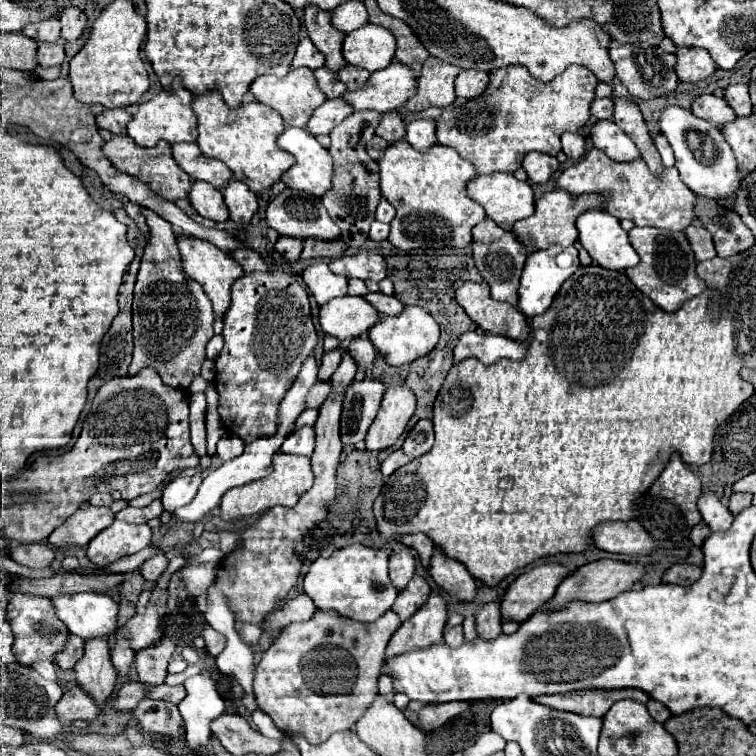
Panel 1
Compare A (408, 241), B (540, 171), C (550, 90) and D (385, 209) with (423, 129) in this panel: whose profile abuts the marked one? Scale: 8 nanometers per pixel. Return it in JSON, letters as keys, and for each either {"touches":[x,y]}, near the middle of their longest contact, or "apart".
{"A":{"touches":[416,148]},"B":"apart","C":{"touches":[435,125]},"D":"apart"}

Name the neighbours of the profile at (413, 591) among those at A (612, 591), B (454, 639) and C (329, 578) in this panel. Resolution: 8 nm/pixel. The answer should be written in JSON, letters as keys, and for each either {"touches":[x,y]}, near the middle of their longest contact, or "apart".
{"A":"apart","B":"apart","C":{"touches":[394,599]}}

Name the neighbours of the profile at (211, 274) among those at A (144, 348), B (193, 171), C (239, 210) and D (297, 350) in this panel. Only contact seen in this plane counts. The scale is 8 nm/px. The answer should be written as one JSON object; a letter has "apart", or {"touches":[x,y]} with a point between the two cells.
{"A":{"touches":[193,278]},"B":"apart","C":"apart","D":{"touches":[229,294]}}

